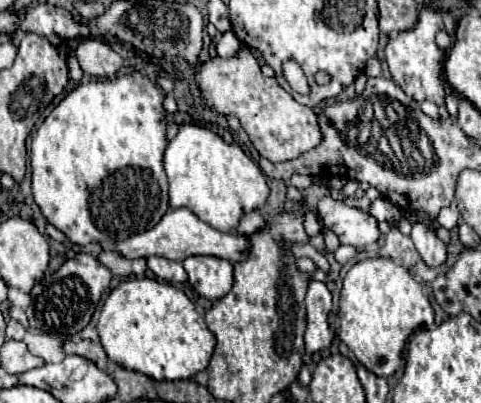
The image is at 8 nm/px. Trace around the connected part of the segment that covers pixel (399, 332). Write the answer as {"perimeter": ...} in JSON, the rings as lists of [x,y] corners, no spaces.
{"perimeter":[[[373,257],[363,259],[355,263],[349,273],[343,279],[341,299],[339,299],[339,331],[337,337],[349,347],[349,351],[357,357],[359,363],[363,363],[369,371],[373,371],[379,377],[389,377],[403,365],[403,347],[415,327],[433,323],[433,307],[423,293],[423,285],[405,269],[389,261],[387,257]]]}

